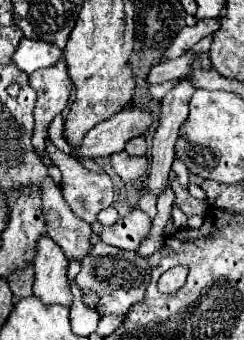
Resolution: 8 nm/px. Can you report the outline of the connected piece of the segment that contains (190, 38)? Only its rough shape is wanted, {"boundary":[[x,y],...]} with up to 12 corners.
{"boundary":[[218,20],[184,26],[162,54],[174,60],[218,30]]}

